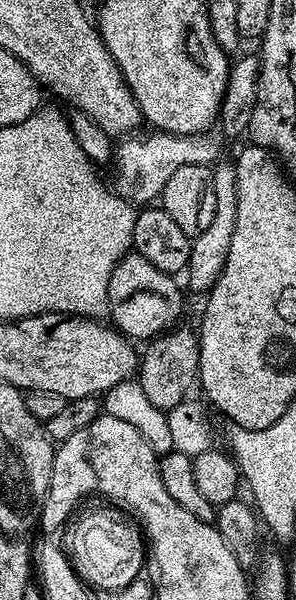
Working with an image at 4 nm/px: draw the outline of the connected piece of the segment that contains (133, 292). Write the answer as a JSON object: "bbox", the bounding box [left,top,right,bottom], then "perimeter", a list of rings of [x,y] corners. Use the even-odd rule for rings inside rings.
{"bbox":[107,253,181,341],"perimeter":[[[126,253],[115,265],[115,269],[111,273],[111,281],[107,285],[108,318],[111,320],[112,326],[133,341],[155,339],[178,326],[180,319],[177,318],[181,315],[181,291],[177,288],[177,282],[178,280],[174,276],[163,273],[163,269],[155,269],[155,265],[151,265],[151,261],[147,261],[147,257],[136,253]]]}

